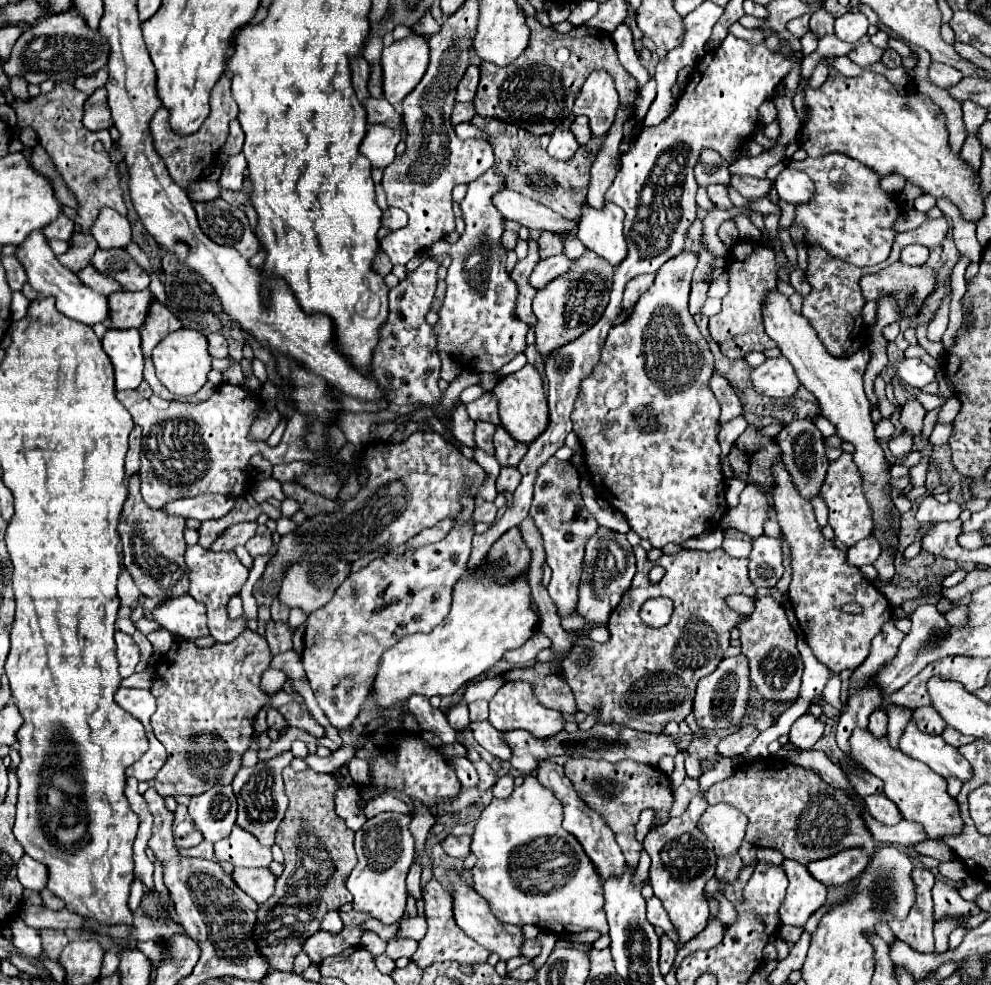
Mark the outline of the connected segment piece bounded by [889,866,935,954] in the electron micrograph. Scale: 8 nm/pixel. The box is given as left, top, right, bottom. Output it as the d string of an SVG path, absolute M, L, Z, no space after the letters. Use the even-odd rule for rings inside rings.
M915 866L911 872L915 884L915 904L911 906L905 920L891 918L889 928L893 930L897 940L903 940L913 950L921 954L931 954L935 940L933 940L933 898L931 888L935 878L931 870L923 866Z

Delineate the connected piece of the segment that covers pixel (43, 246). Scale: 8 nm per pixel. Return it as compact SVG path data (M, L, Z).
M33 230L27 236L27 240L17 246L15 258L23 264L23 268L27 272L29 284L37 292L41 292L41 296L55 296L57 308L59 308L59 312L63 316L67 316L71 320L77 320L81 324L89 324L89 326L93 326L97 322L107 322L109 320L109 302L107 302L107 296L97 294L95 290L87 288L77 278L77 274L73 274L69 268L65 268L63 264L59 264L59 260L55 258L55 254L49 248L49 242L47 242L47 238L43 236L41 230Z

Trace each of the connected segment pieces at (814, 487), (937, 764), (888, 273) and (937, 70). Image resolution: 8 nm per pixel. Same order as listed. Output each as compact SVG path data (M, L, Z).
M793 420L793 422L785 424L785 430L777 438L779 438L779 446L783 450L783 464L791 476L793 486L799 490L799 494L805 500L811 500L813 496L819 494L823 480L825 480L827 464L829 464L829 460L825 456L823 436L821 436L819 428L811 420Z
M915 722L907 724L901 736L899 748L903 750L903 754L927 764L931 770L935 770L943 778L957 778L963 784L973 778L971 764L959 754L957 748L943 742L941 736L919 732Z
M895 262L877 274L863 276L859 284L861 284L863 296L867 300L879 300L879 298L883 298L883 294L885 296L891 294L897 298L897 308L899 308L901 318L915 318L919 314L919 310L923 308L927 296L937 286L937 272L933 268L927 268L927 266L905 266L901 262Z
M933 62L929 66L929 78L939 88L945 88L947 90L947 88L955 86L963 78L963 74L959 70L955 70L955 68L951 68L951 66L943 66L939 62Z

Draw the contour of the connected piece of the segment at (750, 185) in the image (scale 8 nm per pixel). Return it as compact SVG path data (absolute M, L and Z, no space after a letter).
M731 174L731 186L745 196L747 200L759 200L765 198L767 192L771 190L773 182L771 180L759 180L759 178L751 178L751 176L739 176L739 174Z

